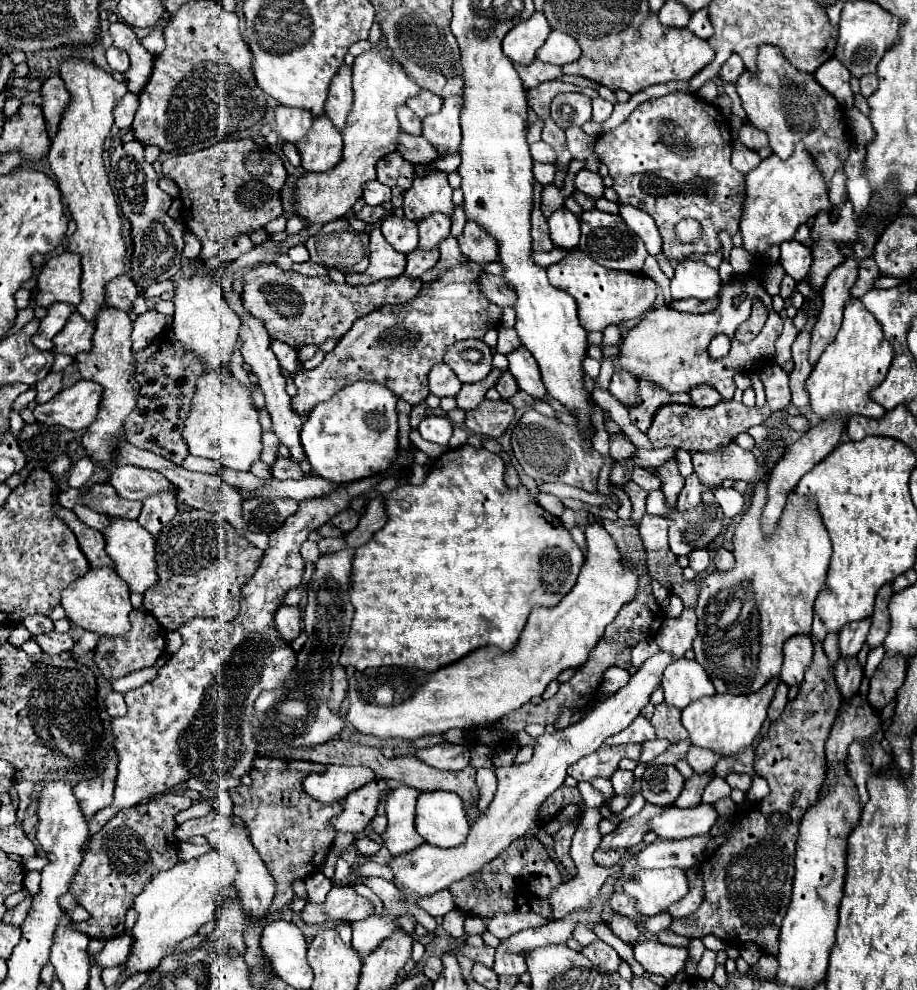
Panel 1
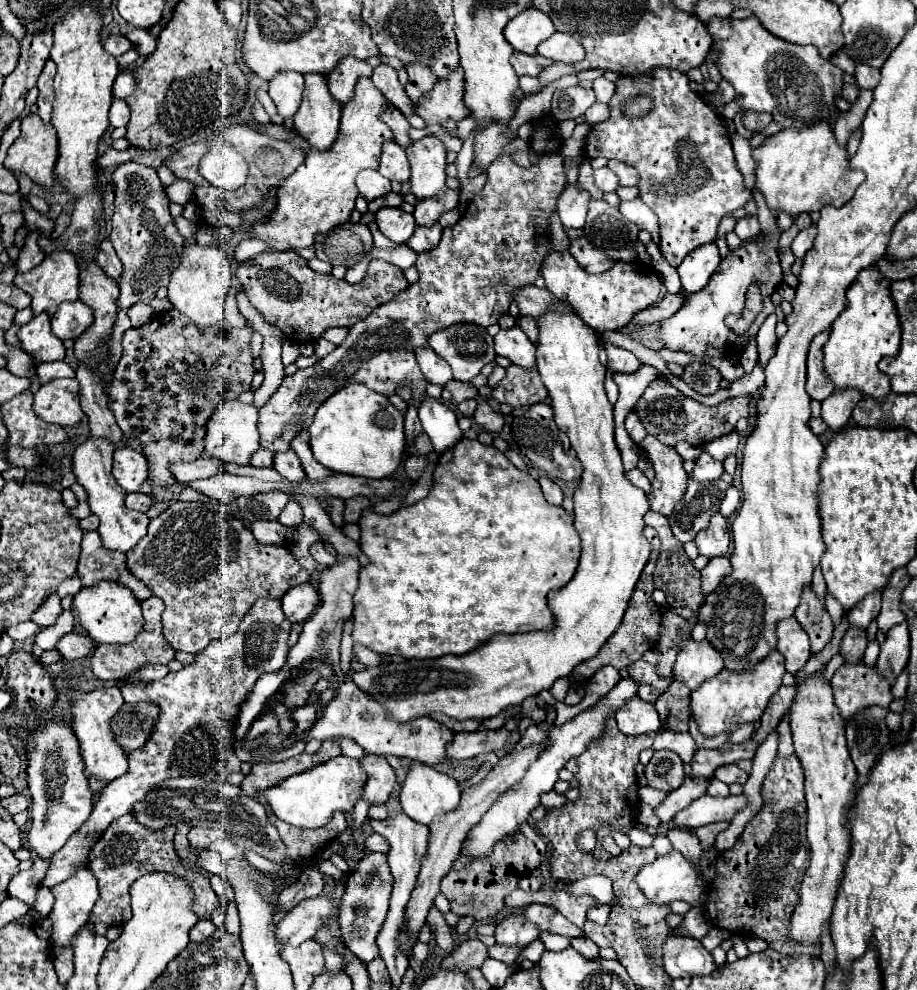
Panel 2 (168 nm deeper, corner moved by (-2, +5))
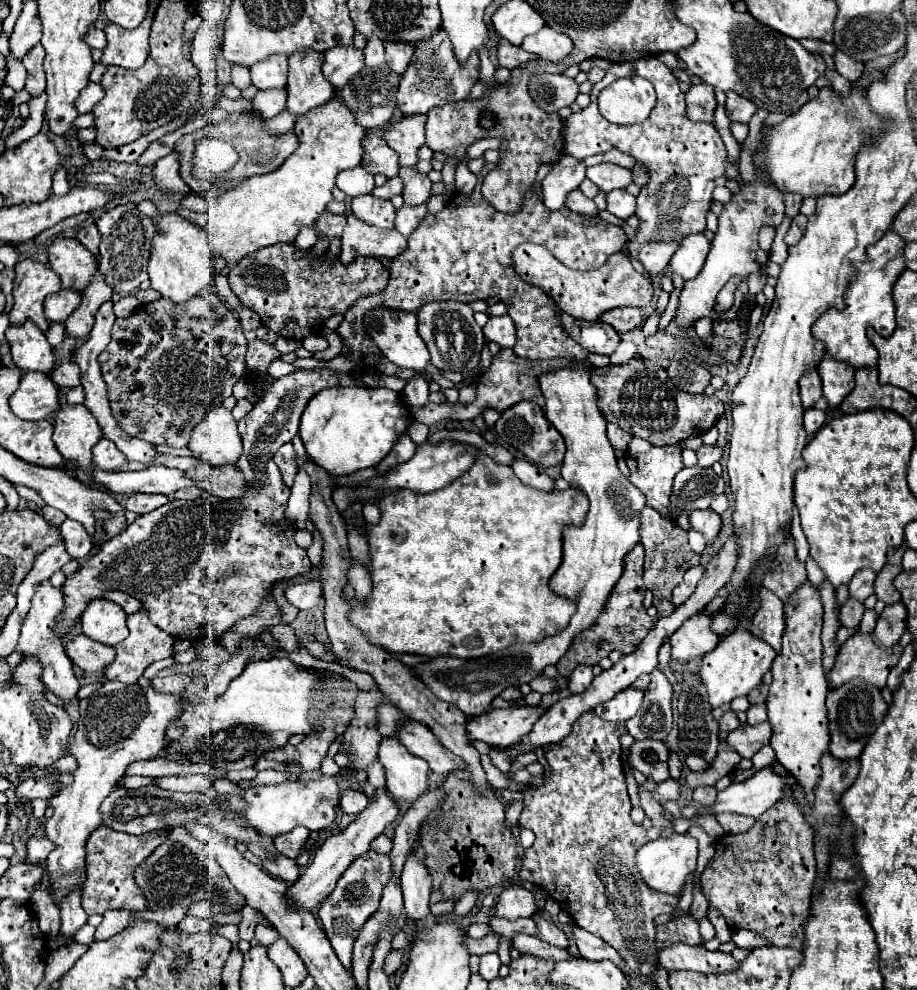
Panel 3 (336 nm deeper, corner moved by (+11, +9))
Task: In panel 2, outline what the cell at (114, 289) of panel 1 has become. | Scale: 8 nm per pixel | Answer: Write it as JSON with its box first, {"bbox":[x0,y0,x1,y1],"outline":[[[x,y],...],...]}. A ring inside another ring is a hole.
{"bbox":[96,240,122,280],"outline":[[[104,240],[104,242],[100,244],[100,252],[98,252],[98,256],[96,256],[96,262],[100,262],[102,270],[104,270],[110,278],[120,280],[120,276],[122,276],[122,262],[118,260],[118,256],[116,256],[114,246],[112,246],[110,240]]]}

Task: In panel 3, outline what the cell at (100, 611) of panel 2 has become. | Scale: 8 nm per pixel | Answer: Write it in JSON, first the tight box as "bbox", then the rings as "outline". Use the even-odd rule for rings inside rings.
{"bbox":[81,600,129,646],"outline":[[[93,600],[81,618],[83,634],[95,642],[115,646],[129,634],[125,610],[109,600]]]}

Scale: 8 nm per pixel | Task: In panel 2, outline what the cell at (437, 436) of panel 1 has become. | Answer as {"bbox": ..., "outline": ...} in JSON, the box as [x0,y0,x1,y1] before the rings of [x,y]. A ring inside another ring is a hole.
{"bbox":[418,398,462,454],"outline":[[[426,398],[418,408],[418,416],[436,454],[442,454],[462,438],[456,414],[446,404],[434,398]]]}

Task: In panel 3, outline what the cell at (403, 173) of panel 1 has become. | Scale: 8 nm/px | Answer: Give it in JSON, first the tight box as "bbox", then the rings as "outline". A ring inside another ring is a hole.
{"bbox":[361,132,399,178],"outline":[[[367,132],[363,136],[361,144],[363,144],[363,150],[365,150],[361,166],[367,172],[371,172],[371,174],[385,174],[387,178],[393,178],[393,176],[399,174],[399,158],[379,134]]]}

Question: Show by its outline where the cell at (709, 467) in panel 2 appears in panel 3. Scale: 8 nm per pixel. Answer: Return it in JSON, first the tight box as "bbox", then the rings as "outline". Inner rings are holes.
{"bbox":[697,446,723,468],"outline":[[[701,446],[701,448],[697,450],[697,458],[699,458],[697,464],[699,464],[701,468],[709,468],[709,466],[713,466],[715,462],[719,462],[721,456],[723,456],[723,450],[721,450],[719,446]]]}

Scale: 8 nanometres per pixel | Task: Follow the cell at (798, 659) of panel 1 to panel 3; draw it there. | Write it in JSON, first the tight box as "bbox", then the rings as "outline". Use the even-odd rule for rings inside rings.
{"bbox":[751,588,783,652],"outline":[[[763,588],[761,596],[761,606],[751,618],[751,634],[769,642],[775,652],[781,652],[781,636],[783,636],[783,602],[771,594],[771,590]]]}

